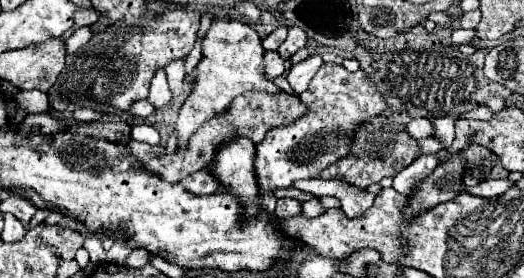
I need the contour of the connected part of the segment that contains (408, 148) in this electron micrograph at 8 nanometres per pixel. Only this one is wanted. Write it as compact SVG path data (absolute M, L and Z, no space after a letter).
M377 116L377 120L369 120L367 124L363 124L361 132L355 134L355 144L353 144L351 156L347 156L347 158L339 160L339 164L333 164L331 168L327 168L327 172L323 172L321 178L345 178L347 182L351 182L359 188L367 188L369 184L379 182L385 176L395 176L397 172L407 168L417 156L419 156L417 142L407 138L405 126L395 124L395 122L387 120L385 116Z

